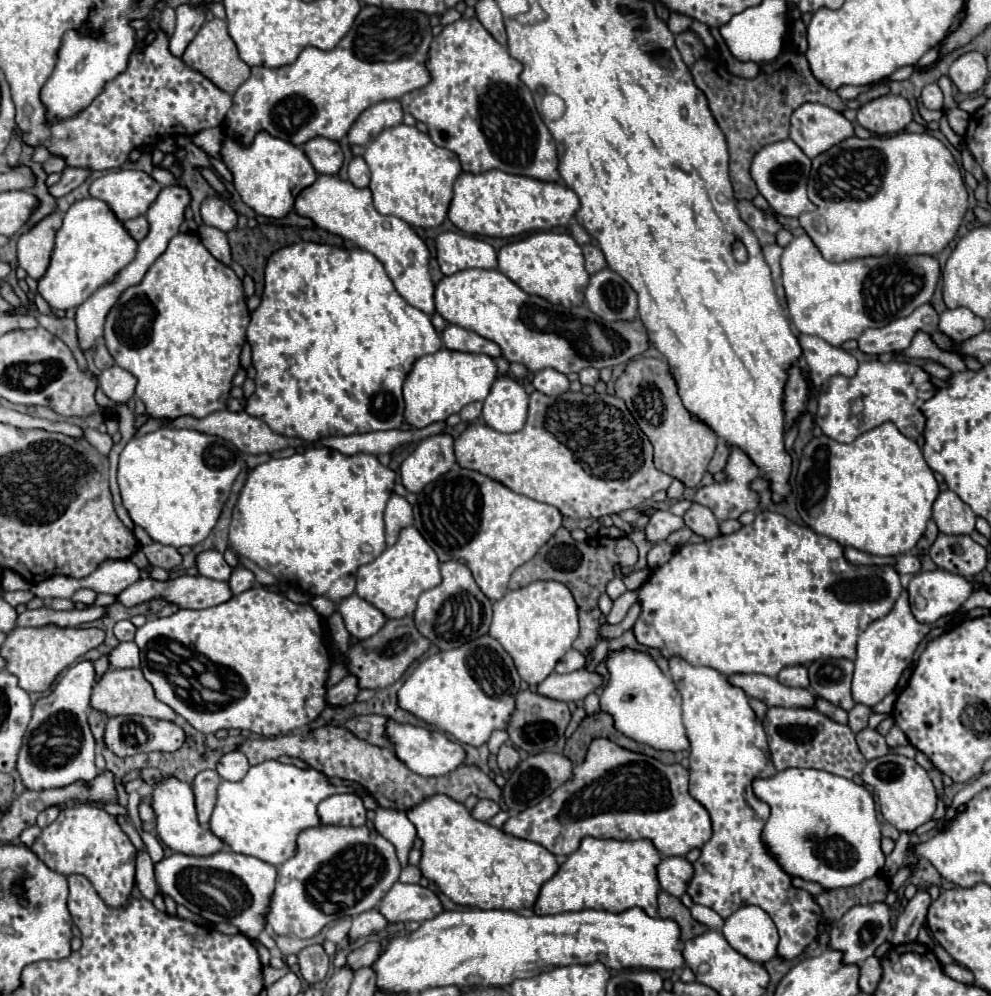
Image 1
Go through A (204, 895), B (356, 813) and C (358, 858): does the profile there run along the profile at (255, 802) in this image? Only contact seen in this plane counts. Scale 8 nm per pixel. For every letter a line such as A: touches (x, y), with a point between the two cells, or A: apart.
A: touches (251, 856)
B: touches (339, 793)
C: touches (295, 843)

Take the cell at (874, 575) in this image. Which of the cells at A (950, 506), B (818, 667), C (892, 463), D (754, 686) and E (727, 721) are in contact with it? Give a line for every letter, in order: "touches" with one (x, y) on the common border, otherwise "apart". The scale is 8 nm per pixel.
A: apart
B: touches (830, 657)
C: touches (825, 535)
D: touches (753, 673)
E: touches (698, 665)

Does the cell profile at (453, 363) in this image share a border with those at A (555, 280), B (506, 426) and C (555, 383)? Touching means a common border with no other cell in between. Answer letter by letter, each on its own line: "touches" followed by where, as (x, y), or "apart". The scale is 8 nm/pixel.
A: apart
B: touches (491, 388)
C: apart

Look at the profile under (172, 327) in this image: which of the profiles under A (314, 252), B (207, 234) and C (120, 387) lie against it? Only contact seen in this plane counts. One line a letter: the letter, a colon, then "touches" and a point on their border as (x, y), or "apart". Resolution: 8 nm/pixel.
A: touches (247, 327)
B: touches (210, 252)
C: touches (126, 370)

